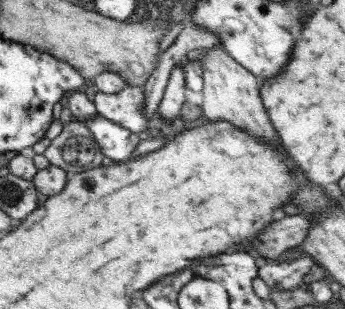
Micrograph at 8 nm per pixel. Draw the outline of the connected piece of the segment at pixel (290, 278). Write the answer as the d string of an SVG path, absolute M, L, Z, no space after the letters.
M300 257L291 262L262 263L257 268L257 277L266 286L276 291L290 291L302 286L302 277L316 264L310 257Z

